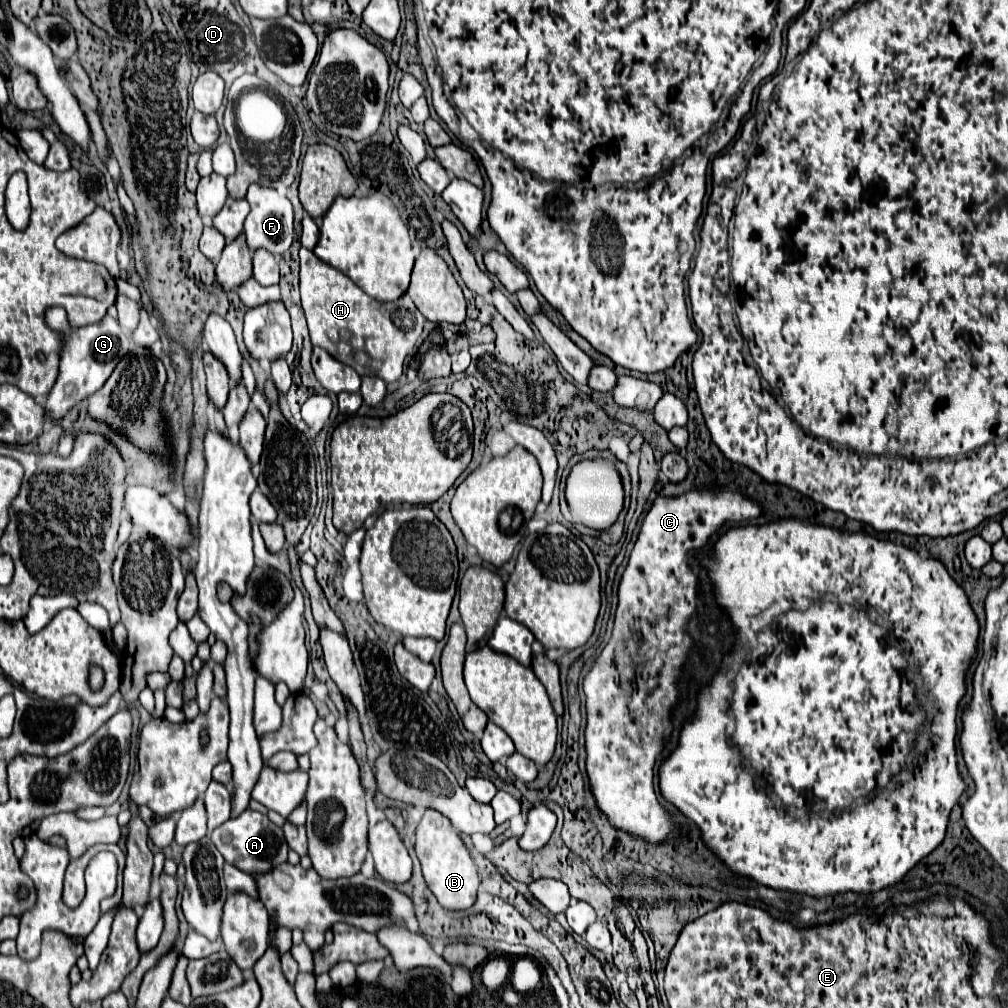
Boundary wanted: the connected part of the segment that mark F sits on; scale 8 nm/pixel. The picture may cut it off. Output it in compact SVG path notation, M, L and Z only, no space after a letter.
M250 184L246 200L250 202L250 208L252 208L248 218L246 218L246 224L244 224L248 248L252 252L264 248L276 258L284 256L294 242L294 208L292 208L292 202L286 196L282 196L278 190L266 188L260 184Z

